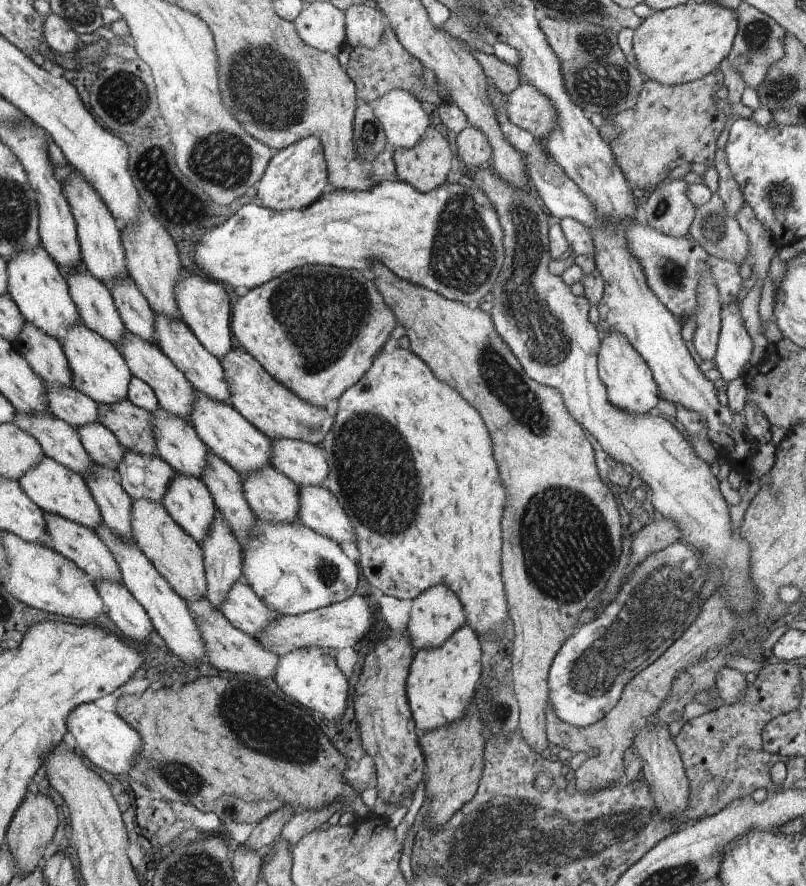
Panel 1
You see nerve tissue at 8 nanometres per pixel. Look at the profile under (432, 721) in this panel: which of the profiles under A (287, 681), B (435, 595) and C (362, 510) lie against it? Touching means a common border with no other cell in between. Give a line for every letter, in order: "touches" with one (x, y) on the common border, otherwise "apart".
A: apart
B: touches (444, 640)
C: touches (472, 628)

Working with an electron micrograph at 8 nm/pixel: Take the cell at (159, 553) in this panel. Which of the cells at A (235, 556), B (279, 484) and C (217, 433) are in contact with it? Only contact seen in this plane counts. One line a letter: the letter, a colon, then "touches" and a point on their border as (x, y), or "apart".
A: touches (204, 568)
B: apart
C: apart

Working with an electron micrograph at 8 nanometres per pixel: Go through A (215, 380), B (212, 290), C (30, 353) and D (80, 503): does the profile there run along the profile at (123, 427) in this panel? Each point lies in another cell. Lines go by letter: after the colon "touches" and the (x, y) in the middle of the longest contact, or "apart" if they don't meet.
A: apart
B: apart
C: apart
D: apart

